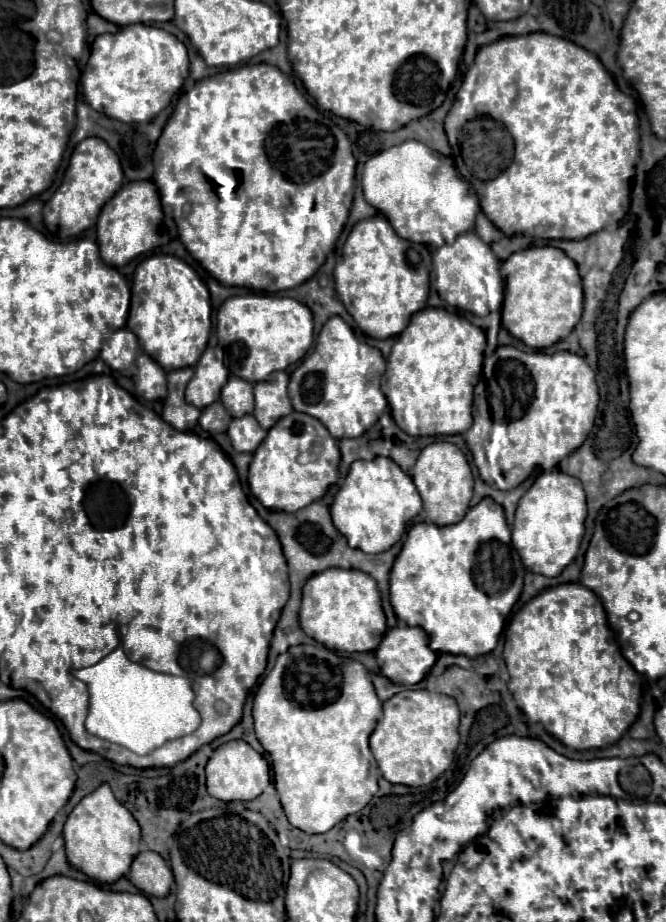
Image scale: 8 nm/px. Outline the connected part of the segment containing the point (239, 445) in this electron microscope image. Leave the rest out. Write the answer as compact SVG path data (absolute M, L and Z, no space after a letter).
M246 414L230 422L228 438L236 452L254 452L258 444L266 438L266 430L254 420L254 416Z

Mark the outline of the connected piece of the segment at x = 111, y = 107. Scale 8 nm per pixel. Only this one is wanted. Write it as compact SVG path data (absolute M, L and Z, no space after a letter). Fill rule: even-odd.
M130 24L120 28L116 34L102 34L91 44L91 53L82 74L84 100L98 112L120 122L148 122L162 108L166 108L172 96L180 90L188 76L188 54L184 44L170 32L146 24Z

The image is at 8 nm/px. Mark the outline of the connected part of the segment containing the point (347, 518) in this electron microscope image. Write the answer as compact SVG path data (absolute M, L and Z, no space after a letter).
M386 458L352 462L348 476L344 478L330 506L332 522L338 528L338 532L346 536L352 548L358 548L366 554L380 554L392 548L406 532L406 524L420 510L422 498L412 478L402 468L398 468L394 460Z

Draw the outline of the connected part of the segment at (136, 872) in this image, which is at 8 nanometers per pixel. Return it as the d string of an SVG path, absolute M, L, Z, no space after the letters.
M144 850L134 858L128 872L128 880L144 894L164 898L172 888L172 870L166 866L162 856L152 850Z

